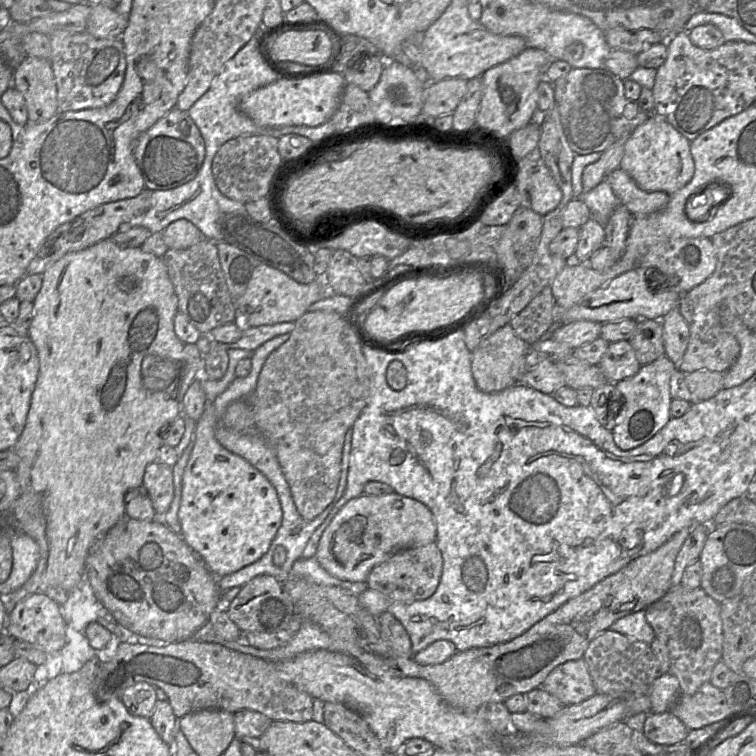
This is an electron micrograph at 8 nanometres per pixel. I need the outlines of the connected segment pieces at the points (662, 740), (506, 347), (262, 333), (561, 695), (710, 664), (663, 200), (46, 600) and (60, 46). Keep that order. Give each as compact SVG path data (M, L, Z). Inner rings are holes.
M671 711L649 713L644 723L643 734L655 744L674 745L683 742L687 727Z
M510 323L482 340L471 353L472 374L477 387L482 392L494 393L519 383L519 374L522 372L526 354L530 349L530 345L517 336Z
M282 322L272 325L249 326L242 332L241 338L233 343L221 343L210 340L211 347L222 347L228 349L256 350L266 341L285 333L291 333L295 328L295 322Z
M583 658L555 667L539 688L557 697L564 705L581 703L597 693Z
M680 584L671 586L661 599L645 611L646 620L655 636L668 648L670 673L677 678L681 694L693 695L705 682L710 681L714 666L721 661L724 637L720 603L701 587L690 590Z
M621 168L614 170L606 179L621 204L626 206L632 216L645 216L661 211L669 201L669 194L665 192L647 192L639 188Z
M34 593L9 609L5 632L41 648L46 654L56 654L66 643L65 621L59 606L46 593Z
M54 30L49 35L50 63L57 85L59 111L78 111L109 105L123 83L126 58L121 39L98 39L87 32Z

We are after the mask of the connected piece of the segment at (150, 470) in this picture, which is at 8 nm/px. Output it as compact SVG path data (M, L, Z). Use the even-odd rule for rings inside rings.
M155 460L145 468L142 485L147 489L157 515L163 515L174 496L172 467Z

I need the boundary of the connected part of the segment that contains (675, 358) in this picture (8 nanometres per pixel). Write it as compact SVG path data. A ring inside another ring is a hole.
M675 308L668 312L661 320L663 329L663 342L665 348L665 355L676 365L679 369L679 365L682 362L682 358L688 346L689 341L689 328L681 315L678 308Z

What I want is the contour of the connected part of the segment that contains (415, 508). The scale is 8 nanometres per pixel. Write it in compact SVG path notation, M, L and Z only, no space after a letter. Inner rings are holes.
M399 493L372 496L362 494L349 500L324 530L314 558L330 575L351 582L366 582L370 571L395 552L436 541L437 525L430 509L422 502Z

